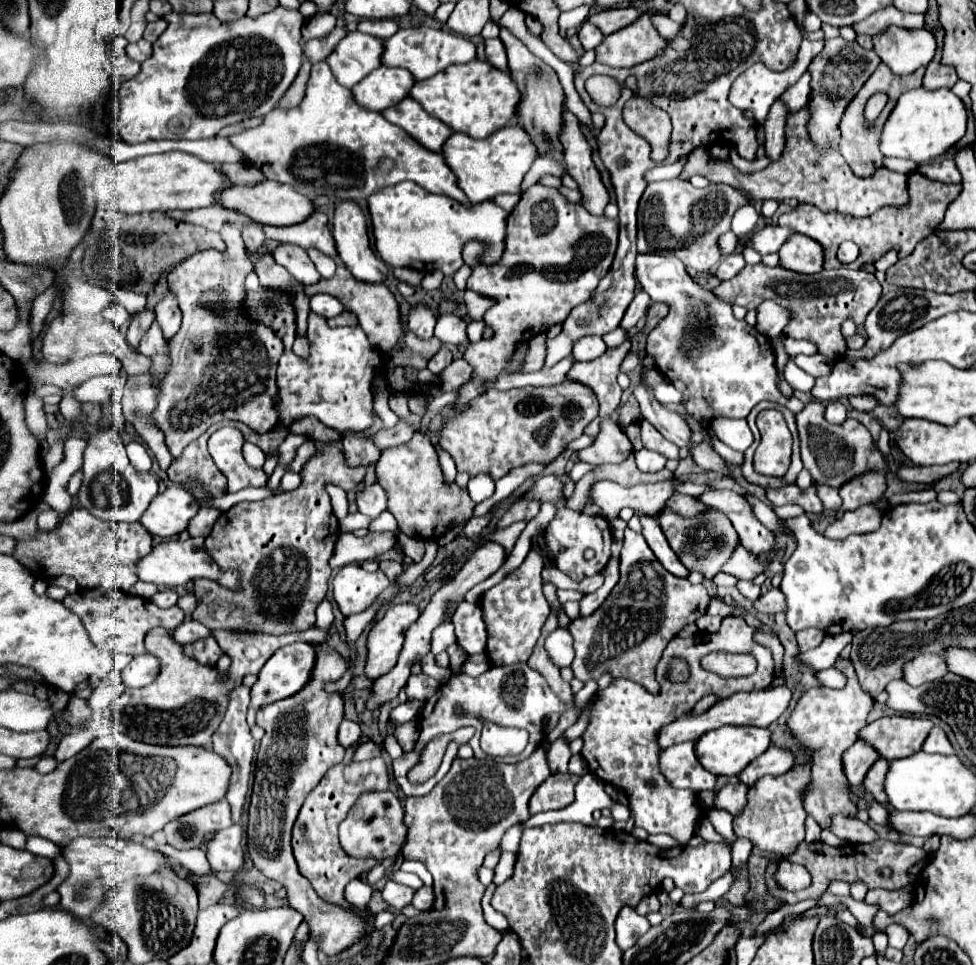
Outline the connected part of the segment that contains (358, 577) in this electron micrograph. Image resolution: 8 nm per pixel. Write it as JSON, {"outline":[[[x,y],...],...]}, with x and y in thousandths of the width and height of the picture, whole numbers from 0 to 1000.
{"outline":[[[356,585],[341,600],[341,617],[349,635],[370,635],[384,619],[399,608],[399,600],[392,592],[378,594],[370,585]]]}

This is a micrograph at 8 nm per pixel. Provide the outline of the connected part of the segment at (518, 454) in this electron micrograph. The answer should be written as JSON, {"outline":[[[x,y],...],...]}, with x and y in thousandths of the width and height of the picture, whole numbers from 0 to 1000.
{"outline":[[[579,395],[567,401],[534,401],[522,405],[501,403],[497,409],[493,409],[483,418],[478,428],[470,430],[458,442],[452,442],[452,434],[460,430],[460,420],[458,420],[442,438],[442,449],[448,447],[452,451],[452,463],[464,474],[468,488],[476,488],[481,490],[481,494],[487,494],[497,488],[503,490],[524,488],[540,480],[554,480],[554,482],[567,480],[579,467],[579,463],[599,447],[599,442],[612,432],[612,428],[614,428],[614,418],[610,407],[601,399],[589,395]]]}

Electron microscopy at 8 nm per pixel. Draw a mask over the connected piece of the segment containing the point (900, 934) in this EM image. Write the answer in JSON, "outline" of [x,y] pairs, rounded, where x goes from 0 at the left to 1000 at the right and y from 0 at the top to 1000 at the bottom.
{"outline":[[[915,956],[915,959],[911,959],[907,965],[909,965],[909,969],[911,969],[911,979],[913,979],[913,981],[917,981],[917,983],[925,983],[925,981],[927,981],[927,977],[929,977],[929,973],[931,973],[931,965],[929,965],[925,959]]]}

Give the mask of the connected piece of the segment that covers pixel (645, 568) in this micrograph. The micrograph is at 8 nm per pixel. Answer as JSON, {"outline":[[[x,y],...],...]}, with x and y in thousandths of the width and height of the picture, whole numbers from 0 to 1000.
{"outline":[[[640,548],[640,561],[636,571],[636,600],[620,625],[603,639],[585,644],[583,654],[589,662],[589,683],[585,693],[597,708],[601,704],[614,704],[620,695],[628,702],[640,702],[657,708],[663,716],[673,720],[677,710],[671,704],[673,687],[683,670],[685,662],[702,648],[710,646],[716,637],[722,637],[726,617],[720,606],[708,606],[704,600],[692,598],[677,583],[661,563],[657,552]]]}

